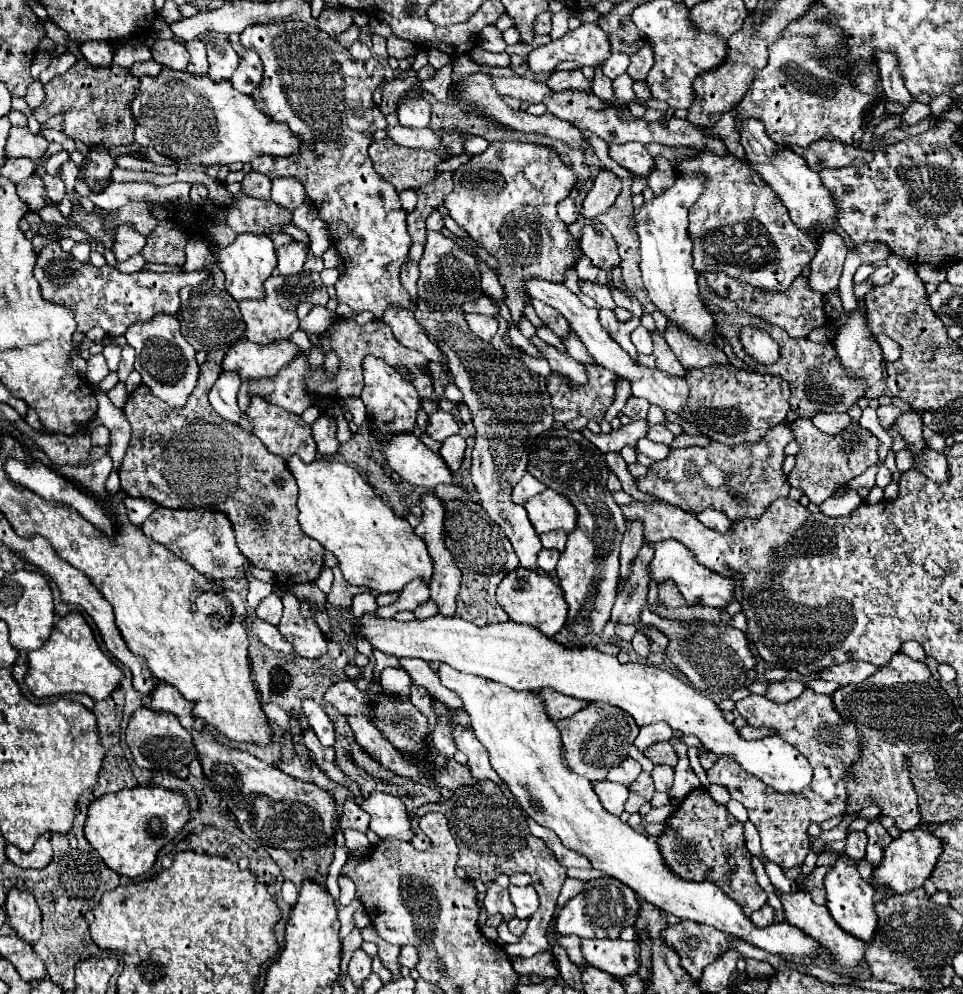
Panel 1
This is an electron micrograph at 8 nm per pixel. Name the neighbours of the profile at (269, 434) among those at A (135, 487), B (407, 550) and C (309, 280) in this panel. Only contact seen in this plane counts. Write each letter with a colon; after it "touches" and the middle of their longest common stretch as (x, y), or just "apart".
A: touches (267, 447)
B: touches (301, 458)
C: apart

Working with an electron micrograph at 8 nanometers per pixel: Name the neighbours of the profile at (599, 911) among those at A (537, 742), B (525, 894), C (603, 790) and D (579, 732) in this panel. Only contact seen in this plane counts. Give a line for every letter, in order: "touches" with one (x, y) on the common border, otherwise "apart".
A: touches (625, 885)
B: apart
C: apart
D: apart

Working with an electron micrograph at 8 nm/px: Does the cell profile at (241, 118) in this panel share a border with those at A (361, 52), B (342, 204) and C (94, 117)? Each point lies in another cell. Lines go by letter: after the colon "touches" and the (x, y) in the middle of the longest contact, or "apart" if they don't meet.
A: apart
B: touches (277, 121)
C: touches (131, 110)

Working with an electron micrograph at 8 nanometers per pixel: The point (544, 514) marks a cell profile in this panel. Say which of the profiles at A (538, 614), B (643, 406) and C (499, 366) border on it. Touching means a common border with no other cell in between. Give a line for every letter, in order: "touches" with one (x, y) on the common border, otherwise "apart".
A: apart
B: apart
C: touches (530, 521)

